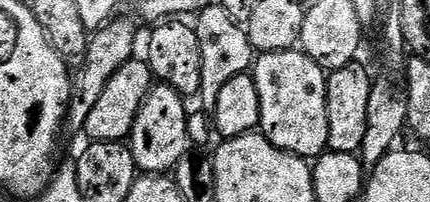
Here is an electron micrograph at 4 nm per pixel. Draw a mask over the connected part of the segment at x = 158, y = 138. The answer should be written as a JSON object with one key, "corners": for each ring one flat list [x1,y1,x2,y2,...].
{"corners":[[156,83,149,90,141,110,137,110,137,122,129,137,129,147,135,159,136,169,143,174,167,174,175,169,177,162,189,150,187,117,184,97,167,84]]}

